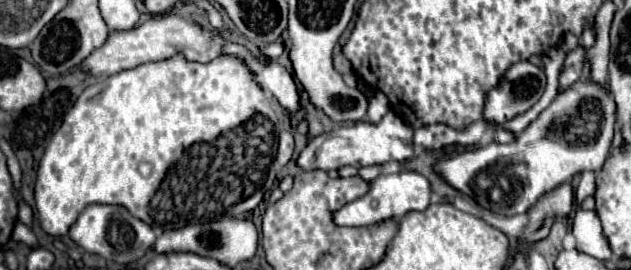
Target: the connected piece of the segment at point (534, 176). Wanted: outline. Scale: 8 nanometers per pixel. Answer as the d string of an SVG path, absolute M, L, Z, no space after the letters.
M579 80L573 82L567 90L561 90L551 102L551 106L547 106L547 110L543 110L539 118L535 118L535 122L531 122L531 126L527 126L527 130L523 130L523 134L519 134L513 142L509 144L493 142L477 150L455 152L451 156L445 156L441 162L437 162L435 170L453 188L477 200L479 206L505 216L515 216L527 212L543 194L555 190L563 182L571 180L573 176L587 170L597 172L605 164L607 154L611 150L613 132L615 132L615 100L611 98L611 92L605 86L595 84L593 80L587 82Z

